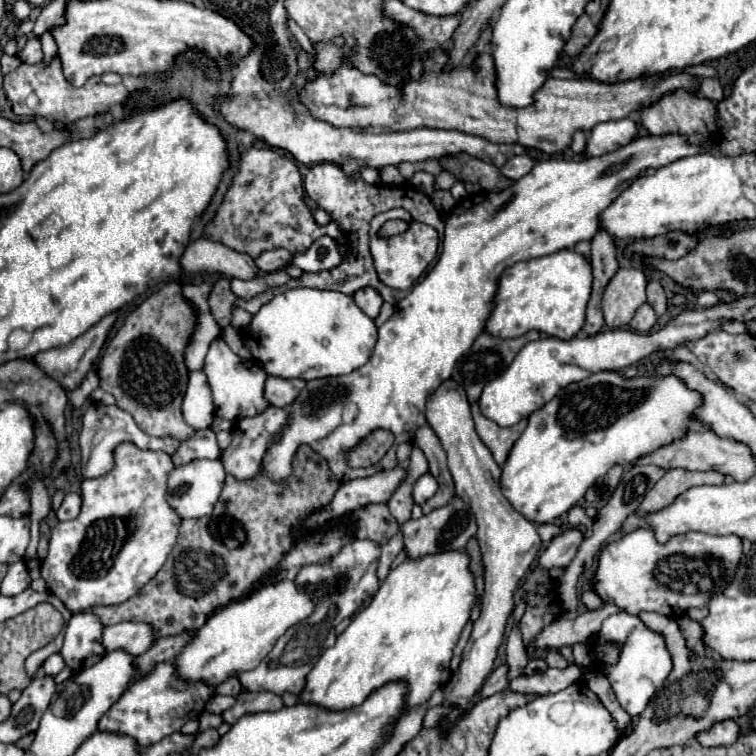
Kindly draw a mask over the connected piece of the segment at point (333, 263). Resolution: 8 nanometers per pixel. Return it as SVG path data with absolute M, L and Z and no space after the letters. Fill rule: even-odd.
M319 237L309 251L305 251L303 255L293 255L293 265L297 265L303 271L309 273L319 273L319 271L329 271L335 269L339 263L343 261L335 239L331 237Z

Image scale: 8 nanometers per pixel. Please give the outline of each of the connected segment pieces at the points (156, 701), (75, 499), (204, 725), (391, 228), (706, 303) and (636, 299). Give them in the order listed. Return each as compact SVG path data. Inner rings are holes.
M157 663L153 671L149 671L139 681L133 681L119 697L119 701L111 705L111 709L99 719L97 731L127 735L135 739L139 747L149 747L151 743L157 743L159 739L181 731L181 727L191 717L197 717L203 711L213 691L215 689L207 687L205 683L183 683L175 675L173 663Z
M67 493L61 507L57 509L57 519L59 521L69 521L75 519L81 511L81 495L79 493Z
M205 709L205 711L201 713L199 721L201 721L199 731L205 731L205 729L209 729L209 727L219 727L219 725L223 723L223 717L221 717L221 715L215 715L215 713L211 713L211 711Z
M392 220L386 222L380 229L380 235L397 235L407 230L407 223L401 220Z
M701 291L697 297L697 303L699 307L713 307L713 305L719 305L721 299L713 291Z
M619 269L607 283L601 311L609 329L625 327L635 311L645 303L647 279L639 269Z

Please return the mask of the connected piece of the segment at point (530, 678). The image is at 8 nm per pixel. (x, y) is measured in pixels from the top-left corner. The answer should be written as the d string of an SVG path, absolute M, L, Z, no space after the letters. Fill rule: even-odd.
M577 665L569 669L547 669L545 673L521 675L509 683L509 691L525 693L525 695L551 695L557 693L581 679L583 671Z

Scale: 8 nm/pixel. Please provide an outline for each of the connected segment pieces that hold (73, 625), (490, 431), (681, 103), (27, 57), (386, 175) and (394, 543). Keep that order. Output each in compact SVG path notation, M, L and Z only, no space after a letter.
M91 611L73 615L65 629L65 641L59 651L65 665L77 673L97 663L105 655L101 637L103 625L99 623L99 619L95 619Z
M477 403L471 405L471 413L473 413L477 435L481 437L481 441L493 453L497 465L503 465L505 459L507 459L507 455L509 455L509 451L511 451L511 447L513 447L513 443L519 439L519 435L527 427L527 419L519 421L515 427L499 427L497 423L493 423L487 417L481 415Z
M679 89L679 91L671 93L671 95L665 95L661 101L657 101L651 107L643 107L639 113L641 113L643 127L651 135L679 133L679 135L685 135L689 139L689 143L701 145L701 147L709 145L709 135L713 133L715 119L717 119L717 107L715 107L715 103L711 103L709 99L697 97L693 93L687 93L683 89Z
M31 37L27 41L27 45L25 45L25 49L21 51L21 61L29 63L29 65L35 65L35 63L41 61L41 57L43 57L43 53L41 53L41 41L39 41L39 37Z
M383 167L381 169L381 183L383 185L403 185L405 179L397 171L397 167Z
M397 533L389 539L389 543L383 545L383 551L381 551L381 559L379 559L379 569L377 569L377 577L383 581L389 573L389 567L393 563L393 559L403 551L403 535Z

